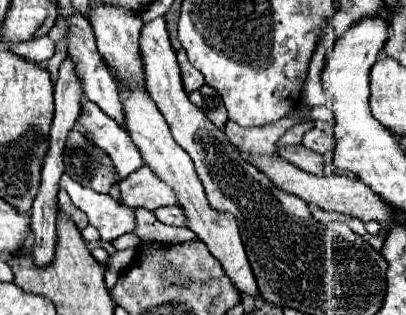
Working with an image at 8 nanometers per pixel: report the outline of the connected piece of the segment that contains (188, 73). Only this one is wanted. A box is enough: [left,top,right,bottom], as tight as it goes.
[177,49,205,93]

